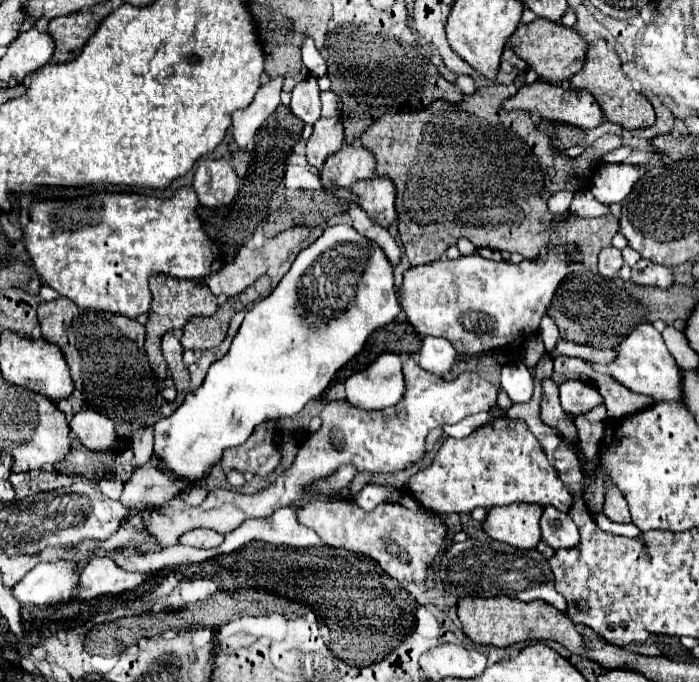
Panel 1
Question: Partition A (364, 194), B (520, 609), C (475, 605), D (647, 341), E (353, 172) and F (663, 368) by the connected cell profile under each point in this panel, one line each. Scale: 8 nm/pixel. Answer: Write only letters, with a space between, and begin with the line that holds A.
A
B C
D F
E

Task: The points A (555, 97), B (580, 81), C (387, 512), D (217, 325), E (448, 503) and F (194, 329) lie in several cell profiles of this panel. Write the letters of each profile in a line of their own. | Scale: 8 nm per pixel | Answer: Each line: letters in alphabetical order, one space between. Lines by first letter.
A
B
C
D F
E

